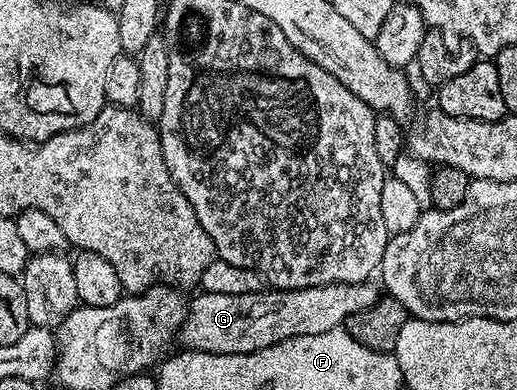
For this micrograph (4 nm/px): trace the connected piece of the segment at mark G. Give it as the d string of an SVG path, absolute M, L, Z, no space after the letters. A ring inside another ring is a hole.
M375 281L355 282L354 284L326 284L311 286L297 290L277 290L262 288L246 296L222 296L221 294L197 293L197 298L187 303L184 323L180 326L178 342L185 351L197 350L207 354L249 354L262 348L270 348L274 344L282 344L282 340L290 340L294 336L318 336L318 332L330 332L343 327L345 320L354 312L362 312L362 308L370 308L378 297Z

